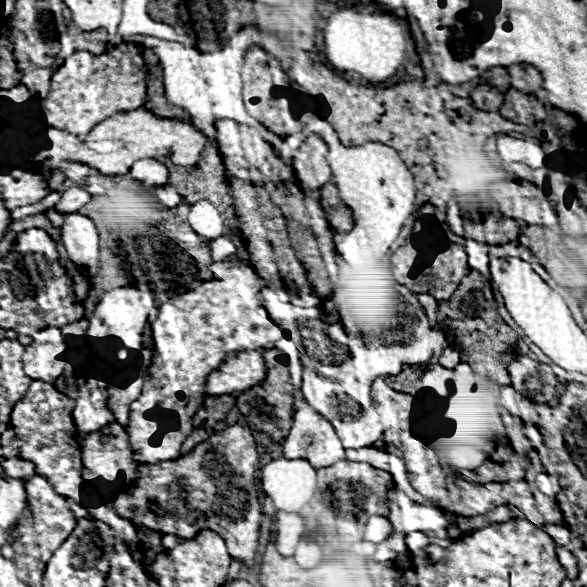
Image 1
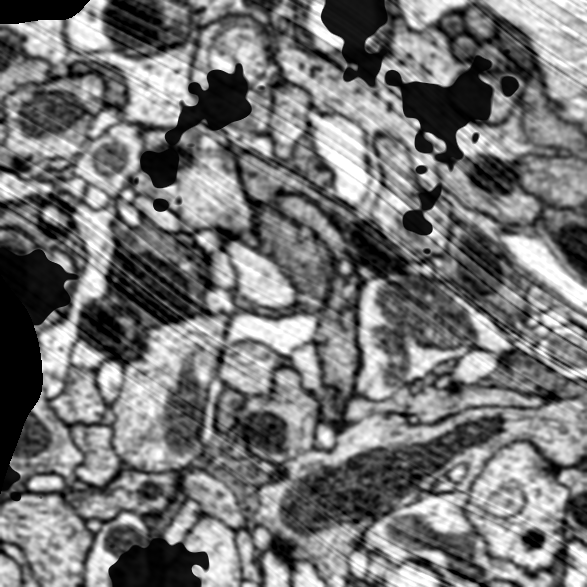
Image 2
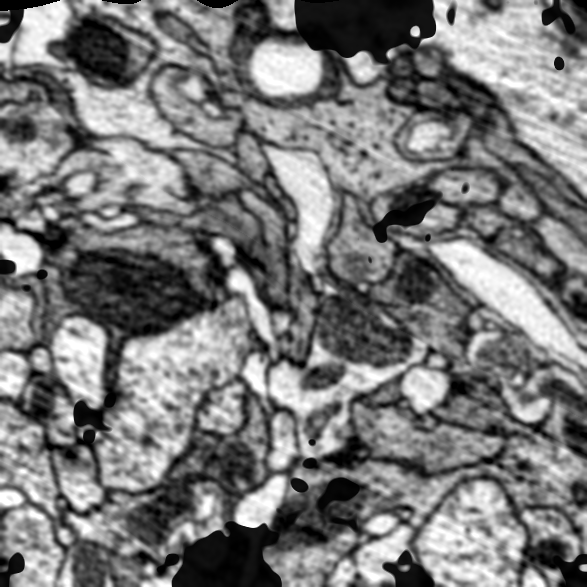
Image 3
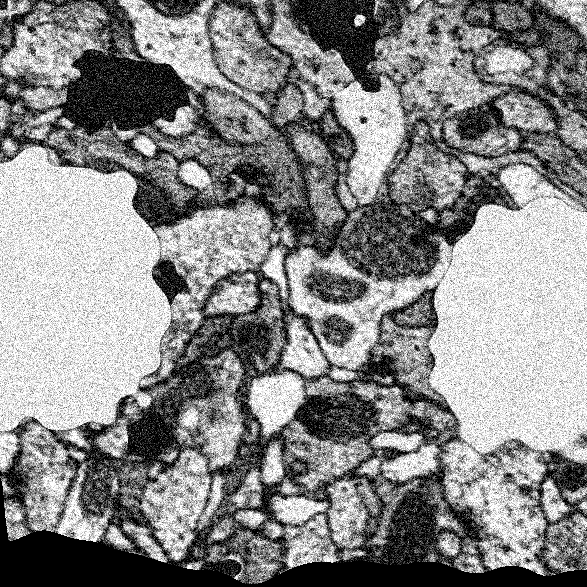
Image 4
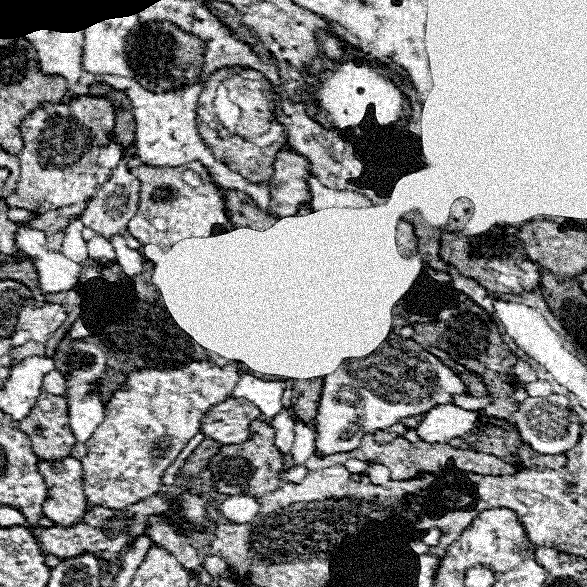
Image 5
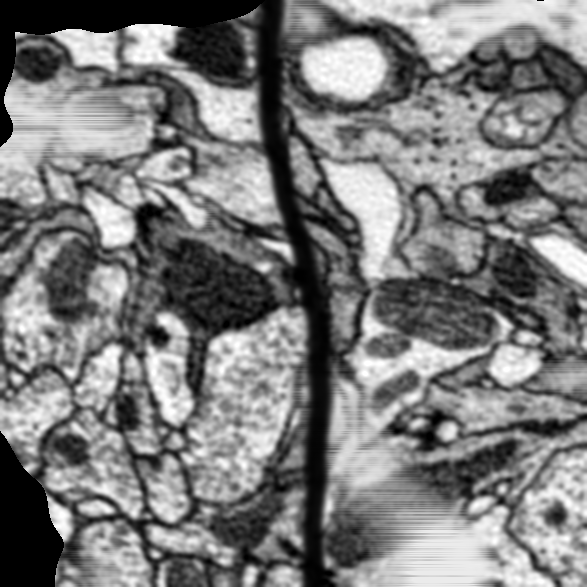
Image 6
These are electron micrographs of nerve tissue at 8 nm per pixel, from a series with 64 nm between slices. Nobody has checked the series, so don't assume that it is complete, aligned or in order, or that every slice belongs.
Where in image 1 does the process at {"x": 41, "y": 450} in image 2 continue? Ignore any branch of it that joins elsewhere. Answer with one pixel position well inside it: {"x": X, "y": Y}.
{"x": 40, "y": 431}

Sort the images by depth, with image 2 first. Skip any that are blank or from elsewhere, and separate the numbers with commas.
2, 5, 6, 3, 4, 1

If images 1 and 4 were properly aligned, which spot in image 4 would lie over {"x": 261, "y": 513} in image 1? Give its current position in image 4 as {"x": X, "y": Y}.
{"x": 246, "y": 428}

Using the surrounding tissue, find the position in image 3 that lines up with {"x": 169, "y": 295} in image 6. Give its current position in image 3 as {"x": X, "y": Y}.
{"x": 82, "y": 305}

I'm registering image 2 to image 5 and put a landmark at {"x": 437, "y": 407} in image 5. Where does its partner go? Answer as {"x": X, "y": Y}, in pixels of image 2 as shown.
{"x": 465, "y": 349}

